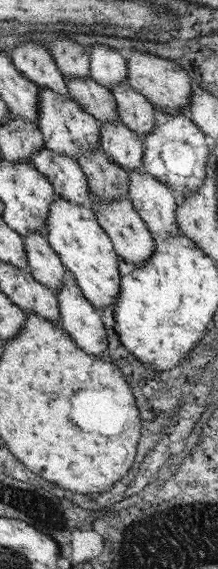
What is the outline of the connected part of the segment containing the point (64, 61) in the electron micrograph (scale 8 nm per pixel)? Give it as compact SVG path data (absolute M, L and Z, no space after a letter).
M54 36L50 42L50 50L54 56L54 62L58 70L64 74L64 78L90 78L90 56L88 48L74 44L74 40L60 40L60 36Z

